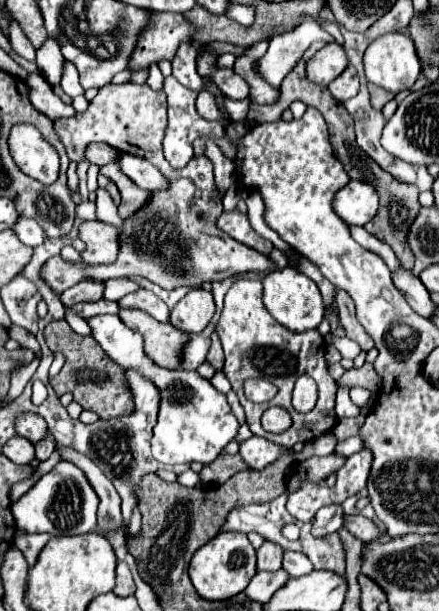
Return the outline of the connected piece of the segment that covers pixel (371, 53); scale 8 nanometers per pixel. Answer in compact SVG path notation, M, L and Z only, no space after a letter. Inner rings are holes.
M397 31L377 37L367 47L365 57L363 57L363 63L365 63L367 81L369 83L375 83L375 85L379 85L379 87L383 87L387 91L393 91L393 93L401 93L407 87L411 87L417 81L419 71L421 71L421 63L417 59L415 45L413 45L411 37L405 35L405 33L397 33Z

